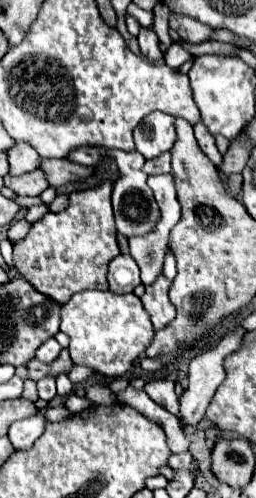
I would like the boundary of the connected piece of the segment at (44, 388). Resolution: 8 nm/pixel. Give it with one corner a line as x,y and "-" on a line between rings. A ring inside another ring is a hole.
44,377
38,381
38,393
40,393
40,399
44,401
52,401
56,397
56,383
52,377

